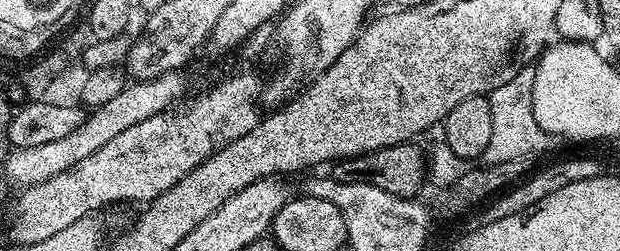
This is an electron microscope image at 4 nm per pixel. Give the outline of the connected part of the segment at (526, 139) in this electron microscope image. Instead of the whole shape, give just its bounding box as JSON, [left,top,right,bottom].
[483,67,547,164]

